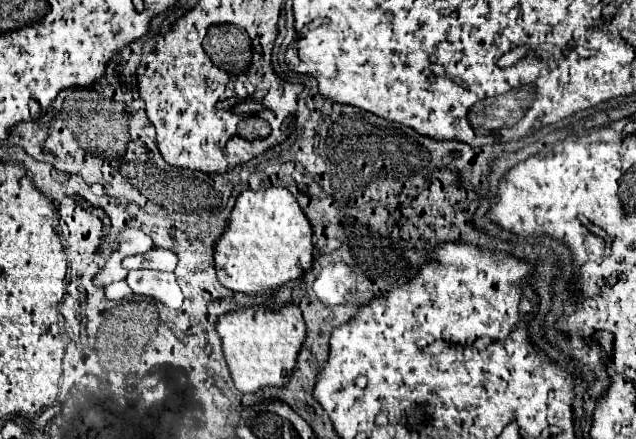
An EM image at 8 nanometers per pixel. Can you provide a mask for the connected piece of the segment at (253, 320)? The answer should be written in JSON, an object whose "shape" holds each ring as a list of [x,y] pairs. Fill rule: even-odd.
{"shape":[[[287,305],[281,313],[247,309],[219,317],[217,333],[223,341],[225,361],[231,369],[235,387],[241,393],[257,393],[263,387],[285,387],[289,383],[297,353],[305,341],[305,321],[299,307],[293,305]]]}

